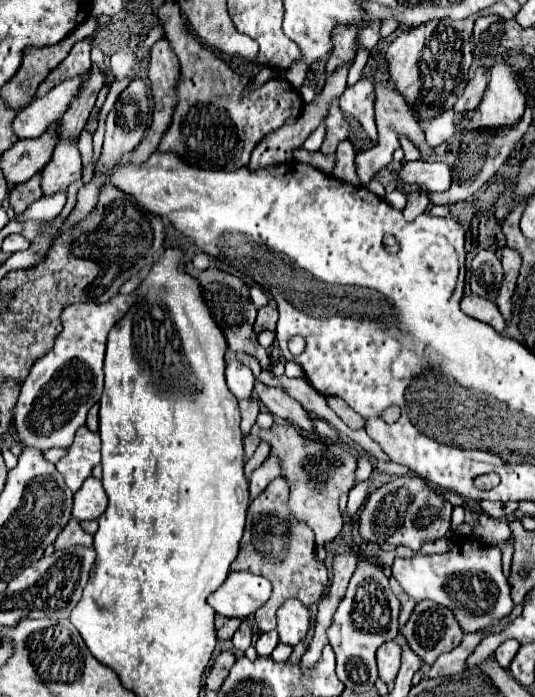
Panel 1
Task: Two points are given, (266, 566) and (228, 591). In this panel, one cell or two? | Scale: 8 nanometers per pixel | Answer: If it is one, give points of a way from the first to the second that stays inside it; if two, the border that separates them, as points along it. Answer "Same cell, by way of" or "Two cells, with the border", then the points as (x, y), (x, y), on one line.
Two cells, with the border (231, 572), (255, 573), (265, 577), (272, 584), (273, 589), (270, 599), (252, 617)

